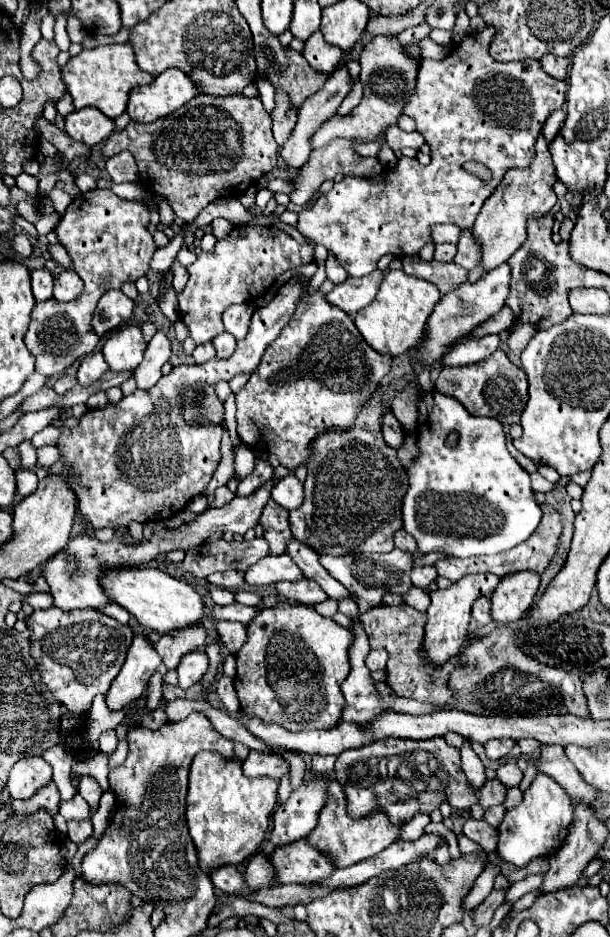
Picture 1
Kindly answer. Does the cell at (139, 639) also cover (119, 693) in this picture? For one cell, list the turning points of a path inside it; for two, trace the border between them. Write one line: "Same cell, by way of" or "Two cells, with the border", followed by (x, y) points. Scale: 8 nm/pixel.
Same cell, by way of (139, 670)

